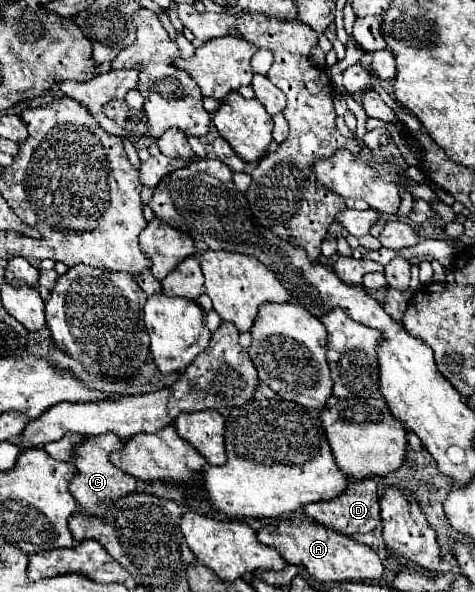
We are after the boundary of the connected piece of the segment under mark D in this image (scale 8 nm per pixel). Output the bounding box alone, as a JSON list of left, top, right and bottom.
[305,478,381,534]

